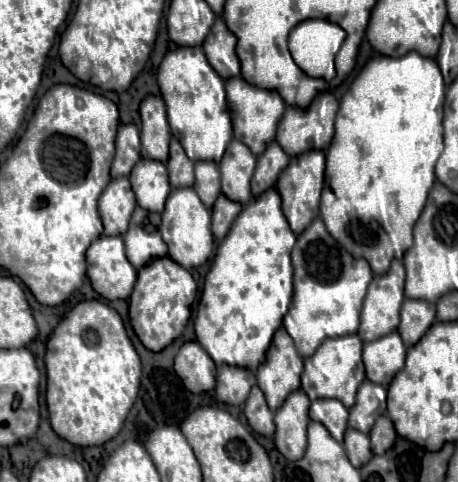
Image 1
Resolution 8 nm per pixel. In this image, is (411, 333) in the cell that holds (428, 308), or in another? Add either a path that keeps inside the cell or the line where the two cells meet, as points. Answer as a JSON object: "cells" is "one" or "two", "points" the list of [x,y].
{"cells":"one","points":[[424,322]]}

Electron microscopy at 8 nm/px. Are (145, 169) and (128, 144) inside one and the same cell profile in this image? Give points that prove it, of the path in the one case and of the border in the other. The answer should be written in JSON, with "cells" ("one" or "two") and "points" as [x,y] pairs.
{"cells":"two","points":[[129,177],[132,168],[140,161],[141,157]]}

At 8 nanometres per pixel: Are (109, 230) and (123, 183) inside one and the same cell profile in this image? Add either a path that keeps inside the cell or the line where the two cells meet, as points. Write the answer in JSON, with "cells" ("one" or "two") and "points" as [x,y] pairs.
{"cells":"one","points":[[107,223],[110,190]]}

